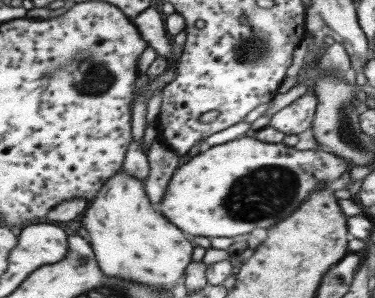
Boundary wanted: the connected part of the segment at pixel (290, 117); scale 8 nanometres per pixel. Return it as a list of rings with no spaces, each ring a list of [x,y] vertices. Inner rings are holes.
[[[308,92],[284,108],[278,109],[269,119],[268,126],[285,135],[298,134],[311,126],[316,106],[315,95]]]

